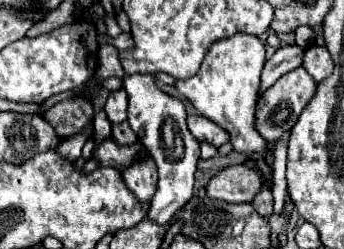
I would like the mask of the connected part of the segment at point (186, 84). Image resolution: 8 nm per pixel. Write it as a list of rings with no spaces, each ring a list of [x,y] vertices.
[[[238,33],[214,43],[194,77],[184,79],[182,83],[174,83],[176,91],[182,93],[198,109],[200,115],[214,121],[230,135],[232,149],[236,153],[258,153],[260,157],[266,157],[266,153],[270,153],[268,141],[260,133],[256,133],[254,123],[260,91],[260,73],[266,61],[264,53],[264,45],[258,37]]]

